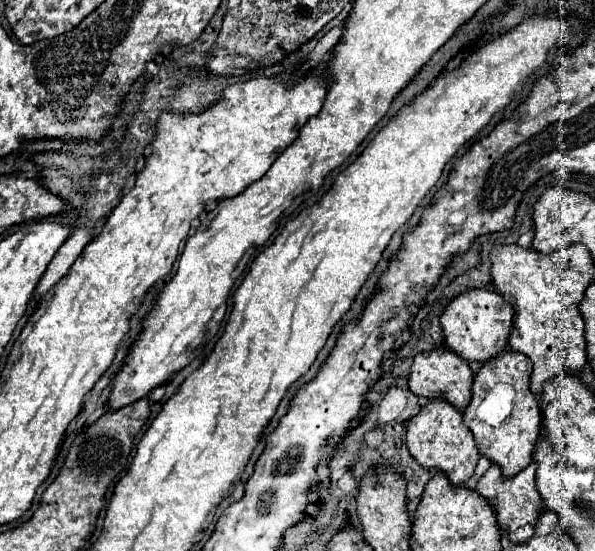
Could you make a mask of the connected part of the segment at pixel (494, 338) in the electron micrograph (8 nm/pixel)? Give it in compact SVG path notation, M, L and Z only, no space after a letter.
M468 290L460 294L446 306L440 318L448 348L454 350L460 358L480 364L488 362L490 358L498 356L508 348L508 336L514 324L512 320L514 320L514 310L510 302L506 302L500 294L490 290Z

